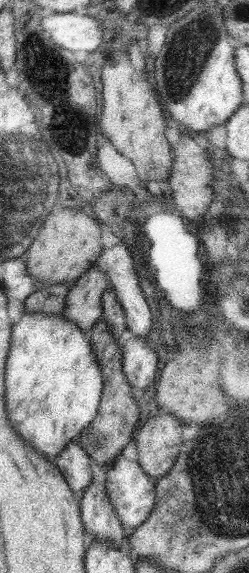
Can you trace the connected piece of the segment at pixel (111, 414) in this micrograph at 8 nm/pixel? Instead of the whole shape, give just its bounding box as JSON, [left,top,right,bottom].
[77,288,138,464]

